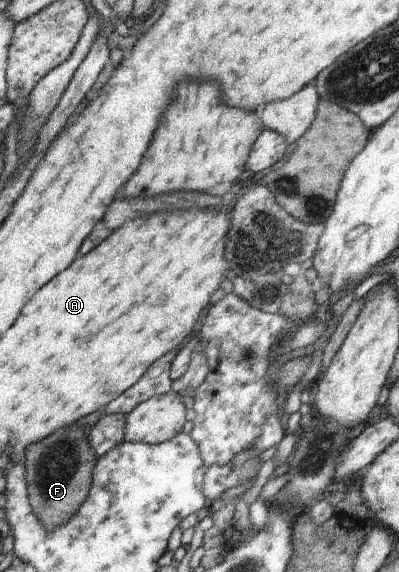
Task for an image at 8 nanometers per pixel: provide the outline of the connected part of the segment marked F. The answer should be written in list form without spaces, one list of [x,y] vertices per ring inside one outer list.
[[[80,419],[64,425],[24,451],[29,504],[46,530],[56,529],[58,525],[70,521],[70,517],[86,501],[92,487],[91,479],[97,457],[90,449],[90,429],[83,422]]]

